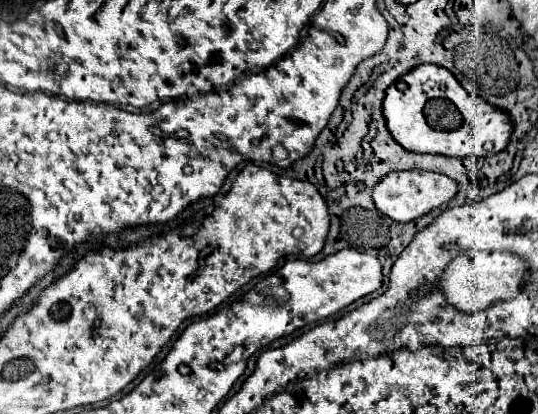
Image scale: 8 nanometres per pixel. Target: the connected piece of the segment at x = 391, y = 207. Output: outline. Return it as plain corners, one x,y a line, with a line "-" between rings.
412,169
412,171
392,171
376,183
372,189
372,201
378,211
388,215
394,221
408,223
412,219
418,219
432,209
448,203
458,191
458,183
454,179
448,179
442,173
430,173
424,169

